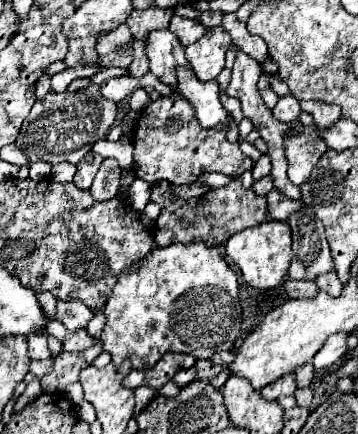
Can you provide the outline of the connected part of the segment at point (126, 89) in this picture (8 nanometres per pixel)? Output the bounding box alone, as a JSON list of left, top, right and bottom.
[100,71,172,103]

